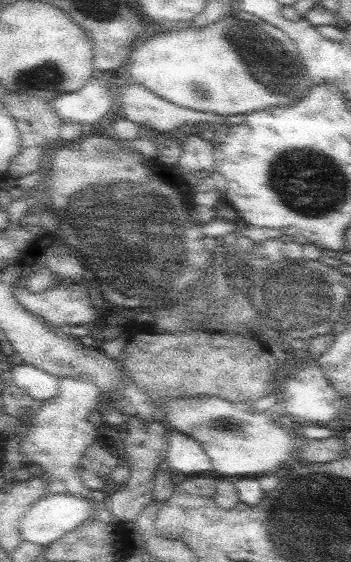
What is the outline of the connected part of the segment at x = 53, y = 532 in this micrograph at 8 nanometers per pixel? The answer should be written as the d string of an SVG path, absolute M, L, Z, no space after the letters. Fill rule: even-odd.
M68 493L45 495L33 503L22 519L22 541L48 546L89 520L91 512L92 503L85 496Z

